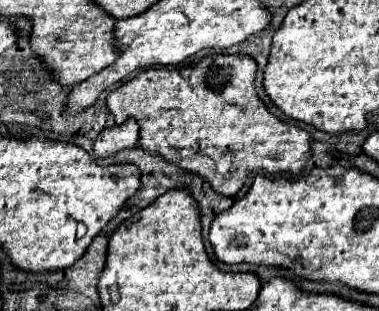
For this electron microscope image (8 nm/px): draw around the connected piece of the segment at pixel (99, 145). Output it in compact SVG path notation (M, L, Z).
M126 120L124 126L104 128L94 142L94 154L98 158L108 158L120 150L134 148L138 144L138 124L136 120Z

